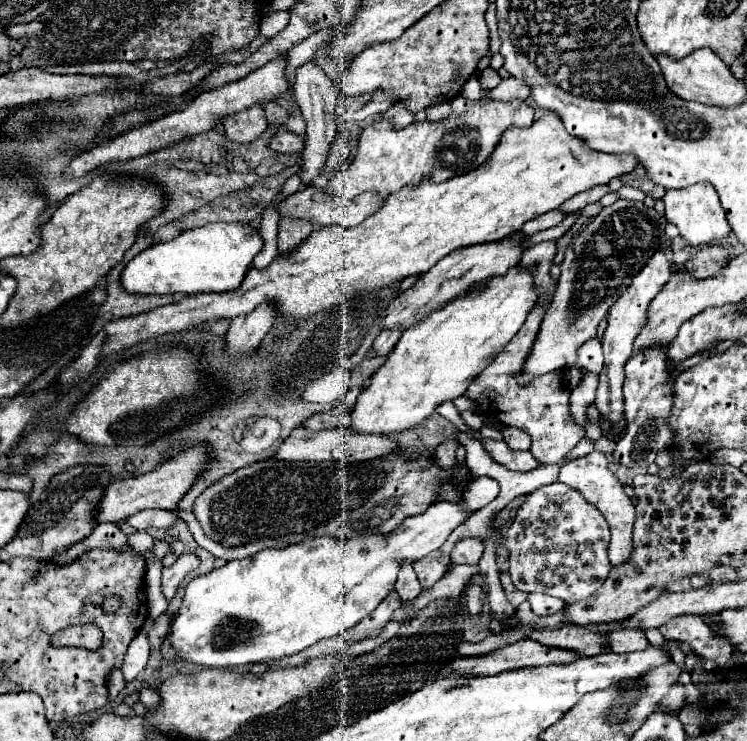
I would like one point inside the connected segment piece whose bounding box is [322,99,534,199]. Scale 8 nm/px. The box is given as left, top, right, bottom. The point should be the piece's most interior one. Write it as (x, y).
(386, 161)

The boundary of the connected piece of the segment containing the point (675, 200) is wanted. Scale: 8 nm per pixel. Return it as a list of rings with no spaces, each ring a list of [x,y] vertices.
[[[692,185],[686,189],[672,189],[666,191],[662,197],[664,207],[666,207],[666,219],[668,223],[676,225],[680,231],[680,237],[690,245],[690,247],[706,247],[706,245],[716,245],[724,241],[730,235],[730,223],[726,219],[726,213],[718,201],[718,195],[714,193],[712,185]]]

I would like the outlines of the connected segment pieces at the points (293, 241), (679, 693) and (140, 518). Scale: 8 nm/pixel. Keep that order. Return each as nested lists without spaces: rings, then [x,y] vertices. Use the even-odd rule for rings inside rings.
[[[280,221],[278,223],[278,251],[288,253],[290,247],[296,247],[312,231],[314,231],[314,225],[306,221]]]
[[[674,685],[674,689],[660,701],[664,707],[668,709],[682,709],[686,705],[686,695],[684,695],[684,689],[680,685]]]
[[[144,509],[144,511],[138,511],[134,513],[132,517],[124,519],[122,523],[142,531],[142,529],[148,529],[148,527],[168,527],[176,521],[178,517],[172,513],[172,511],[160,511],[160,509]]]

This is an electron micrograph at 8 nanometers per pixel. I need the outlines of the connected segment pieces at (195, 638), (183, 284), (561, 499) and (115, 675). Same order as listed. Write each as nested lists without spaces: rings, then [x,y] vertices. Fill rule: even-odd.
[[[436,501],[430,509],[418,517],[408,517],[392,533],[372,533],[348,541],[334,537],[314,537],[282,549],[262,549],[254,557],[228,561],[224,567],[210,571],[208,575],[196,577],[188,583],[180,613],[170,625],[168,641],[184,661],[208,667],[236,667],[258,661],[276,661],[282,657],[296,655],[306,647],[348,631],[370,615],[390,591],[402,563],[408,559],[416,563],[428,553],[440,549],[448,535],[462,523],[468,513],[448,501]]]
[[[212,223],[182,231],[178,237],[156,243],[130,259],[120,275],[122,289],[132,295],[198,295],[238,289],[254,255],[262,249],[258,229],[240,223]]]
[[[560,481],[544,485],[524,497],[502,541],[502,545],[508,551],[510,577],[516,589],[526,593],[546,593],[552,597],[560,597],[566,603],[590,597],[604,583],[612,567],[606,553],[608,543],[610,543],[610,529],[602,513],[594,505],[590,505],[580,491]]]
[[[112,669],[110,675],[108,675],[108,693],[110,693],[110,699],[116,699],[116,695],[124,689],[126,681],[122,677],[122,671],[120,669]]]

